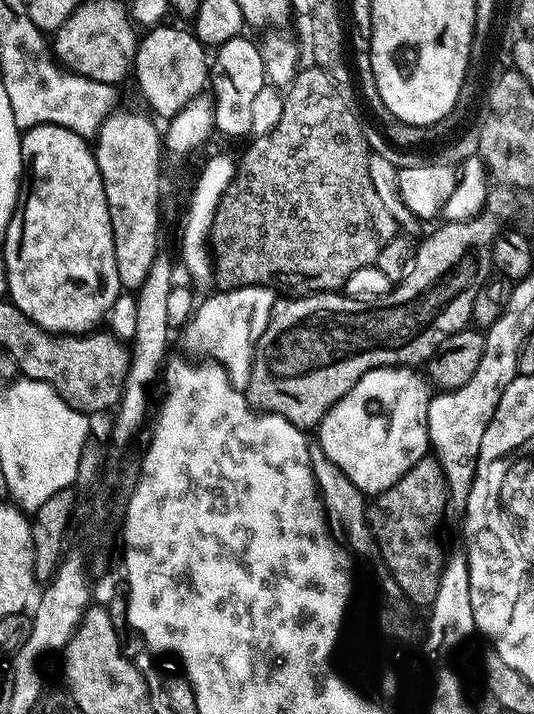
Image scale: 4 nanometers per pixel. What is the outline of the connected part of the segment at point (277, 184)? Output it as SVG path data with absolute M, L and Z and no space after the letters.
M301 67L288 85L284 96L284 109L268 137L260 136L235 161L236 175L218 202L213 225L210 226L208 242L212 256L212 275L217 289L230 288L270 288L281 290L289 288L292 294L311 294L313 292L334 292L343 289L345 282L354 274L354 270L373 267L375 260L382 253L382 248L398 234L396 220L388 209L386 201L380 197L381 189L371 181L368 155L368 140L364 137L364 128L360 125L361 117L350 105L342 100L330 77L320 68Z

